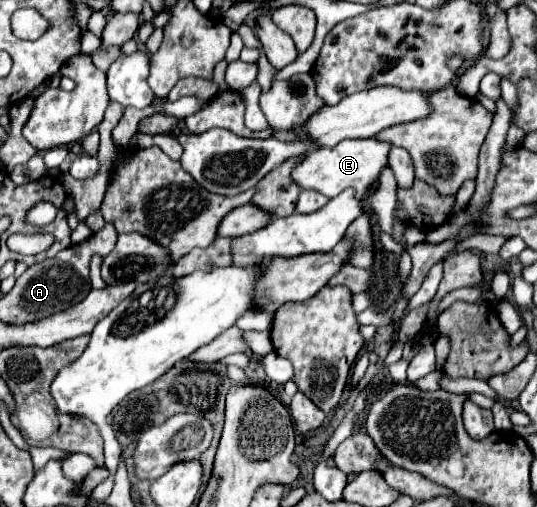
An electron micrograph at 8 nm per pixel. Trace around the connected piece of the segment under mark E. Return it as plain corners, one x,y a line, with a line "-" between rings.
375,137
347,139
347,141
341,141
333,149
311,151
311,155
307,155
303,161
299,161
295,165
295,169
291,171
291,179
295,185
299,185
299,189
317,191
329,199
337,197
341,191
345,191
349,187
355,191
357,199
365,199
371,185
377,183
381,169
387,165
389,149
391,149
389,143
377,141

